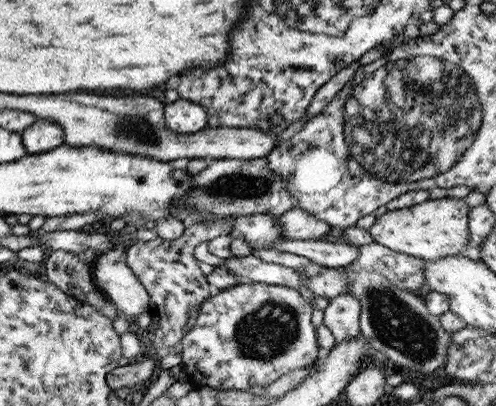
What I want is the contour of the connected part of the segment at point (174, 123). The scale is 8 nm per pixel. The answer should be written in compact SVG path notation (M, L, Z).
M185 99L163 104L162 113L165 127L177 134L195 134L207 127L205 109Z

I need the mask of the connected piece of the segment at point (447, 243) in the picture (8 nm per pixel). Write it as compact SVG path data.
M448 196L435 200L428 198L408 207L386 211L374 219L368 228L368 233L375 243L393 252L432 261L457 255L464 250L468 241L469 212L470 208L463 199L453 199Z

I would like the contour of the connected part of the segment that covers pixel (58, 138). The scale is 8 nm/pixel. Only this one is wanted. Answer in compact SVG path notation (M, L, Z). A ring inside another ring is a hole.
M35 120L29 128L20 133L26 154L47 152L64 144L63 130L51 120Z

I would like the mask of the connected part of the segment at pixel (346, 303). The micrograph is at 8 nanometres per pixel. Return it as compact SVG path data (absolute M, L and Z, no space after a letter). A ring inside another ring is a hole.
M339 294L328 300L323 309L322 324L333 336L334 344L355 338L358 327L359 303L350 294Z

